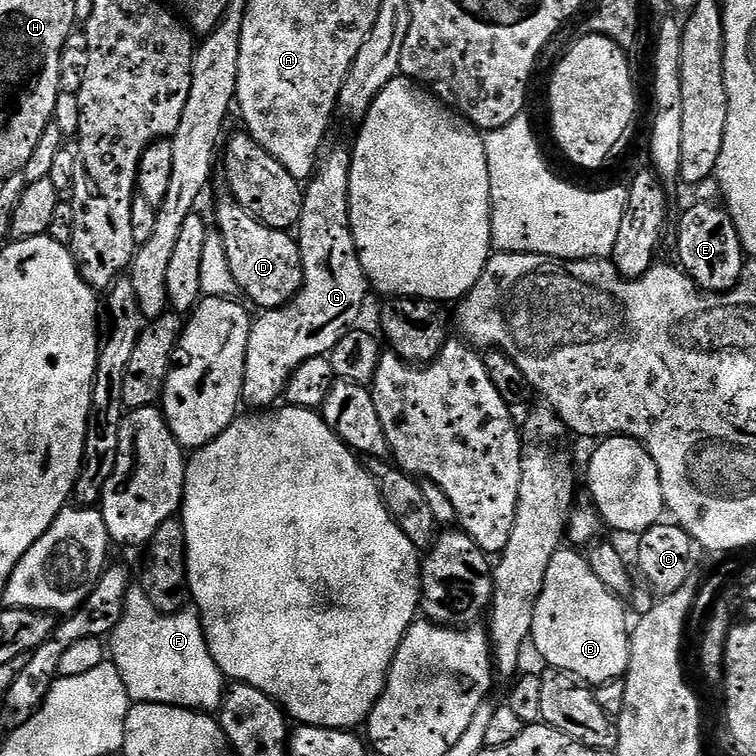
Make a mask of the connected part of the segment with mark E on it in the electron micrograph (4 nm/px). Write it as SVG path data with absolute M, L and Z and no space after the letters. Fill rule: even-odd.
M692 204L680 216L680 230L676 236L679 267L705 292L728 292L739 284L746 253L727 207L716 204Z

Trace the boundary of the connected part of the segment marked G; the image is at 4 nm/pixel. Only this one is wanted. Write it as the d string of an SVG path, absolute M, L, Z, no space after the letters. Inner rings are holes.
M347 147L336 148L333 152L325 151L314 175L304 188L304 205L302 218L298 225L298 243L302 262L304 263L304 284L289 304L281 308L270 308L255 317L250 334L250 342L246 350L246 366L244 367L244 395L242 397L249 409L264 410L275 405L284 395L284 387L288 384L290 374L306 358L327 356L338 346L338 342L357 323L360 311L364 308L364 299L370 293L367 276L362 270L362 262L358 258L358 250L354 242L354 234L350 226L350 210L348 209L348 171L352 165L352 153Z

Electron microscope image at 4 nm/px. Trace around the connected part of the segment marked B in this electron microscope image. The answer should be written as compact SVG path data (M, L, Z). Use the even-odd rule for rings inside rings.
M561 547L550 558L550 570L546 570L546 582L534 610L530 640L536 643L547 667L569 672L589 686L599 686L627 673L632 649L629 613L626 608L624 613L621 597L590 570L587 559L571 550L576 551Z

